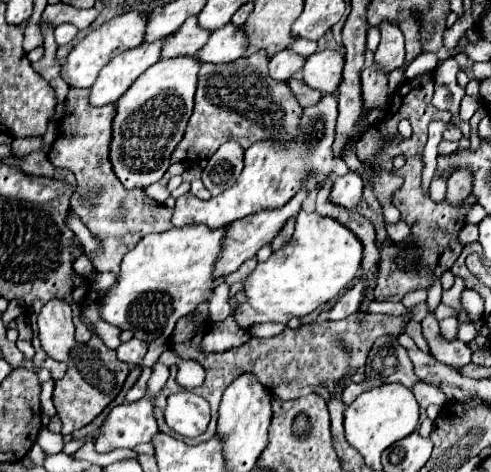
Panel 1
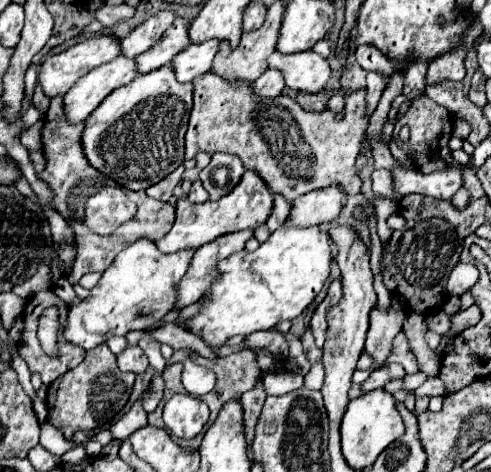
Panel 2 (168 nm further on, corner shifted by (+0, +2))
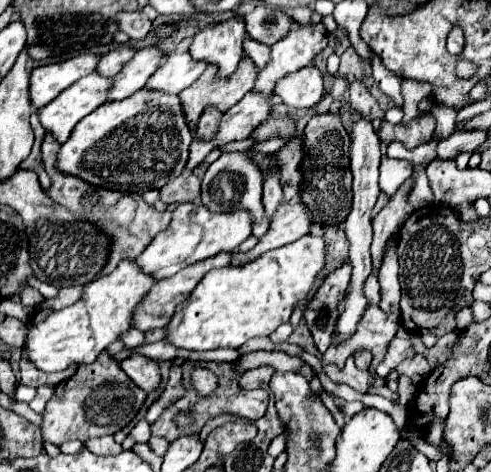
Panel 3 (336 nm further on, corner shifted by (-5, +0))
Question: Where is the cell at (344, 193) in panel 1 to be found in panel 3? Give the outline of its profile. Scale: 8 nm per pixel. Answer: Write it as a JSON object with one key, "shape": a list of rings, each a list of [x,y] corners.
{"shape":[[[283,202],[271,220],[269,232],[259,240],[259,244],[253,250],[249,250],[247,254],[237,252],[231,260],[231,264],[247,262],[251,258],[261,256],[267,250],[281,248],[289,242],[295,242],[309,230],[311,230],[311,218],[309,218],[309,214],[305,214],[305,206],[301,206],[301,202]]]}

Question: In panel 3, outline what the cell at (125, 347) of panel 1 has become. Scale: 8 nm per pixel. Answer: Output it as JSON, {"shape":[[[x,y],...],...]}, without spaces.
{"shape":[[[131,354],[129,358],[125,358],[121,364],[123,372],[145,392],[151,392],[159,386],[161,376],[159,376],[159,366],[155,360],[141,356],[141,354]]]}

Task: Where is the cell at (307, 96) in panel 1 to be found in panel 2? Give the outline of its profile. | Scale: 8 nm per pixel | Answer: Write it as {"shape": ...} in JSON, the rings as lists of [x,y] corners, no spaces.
{"shape":[[[298,92],[296,102],[306,110],[306,112],[324,112],[328,108],[328,96],[326,94],[304,94]]]}

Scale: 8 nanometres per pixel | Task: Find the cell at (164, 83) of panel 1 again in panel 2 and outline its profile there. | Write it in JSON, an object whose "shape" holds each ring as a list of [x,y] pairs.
{"shape":[[[170,66],[158,68],[144,76],[136,76],[132,84],[116,88],[108,100],[102,100],[100,108],[88,116],[82,132],[82,152],[92,168],[112,178],[128,190],[146,190],[172,174],[184,162],[184,134],[192,110],[192,84],[180,84]]]}

